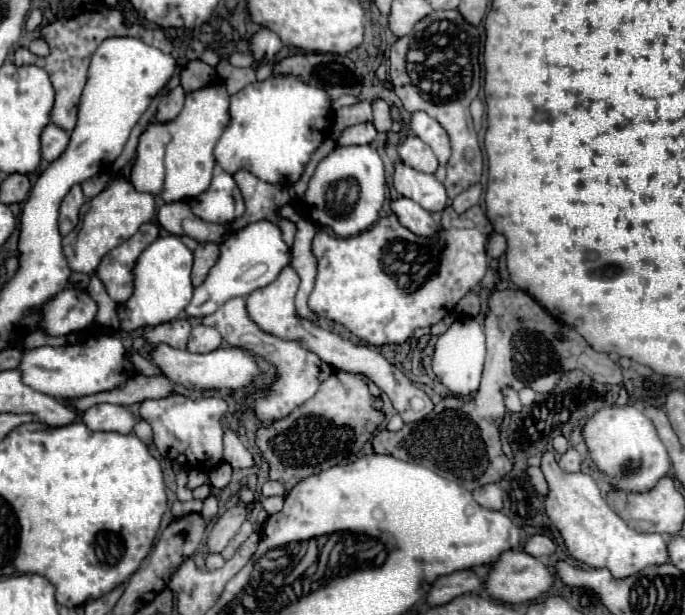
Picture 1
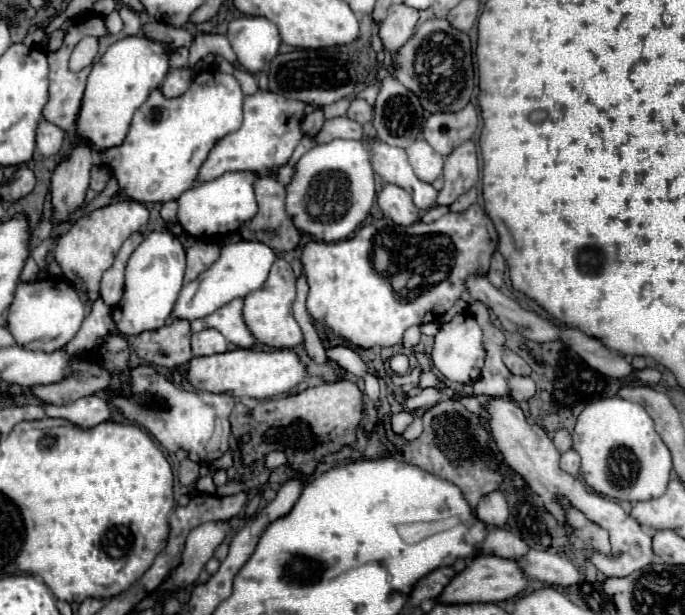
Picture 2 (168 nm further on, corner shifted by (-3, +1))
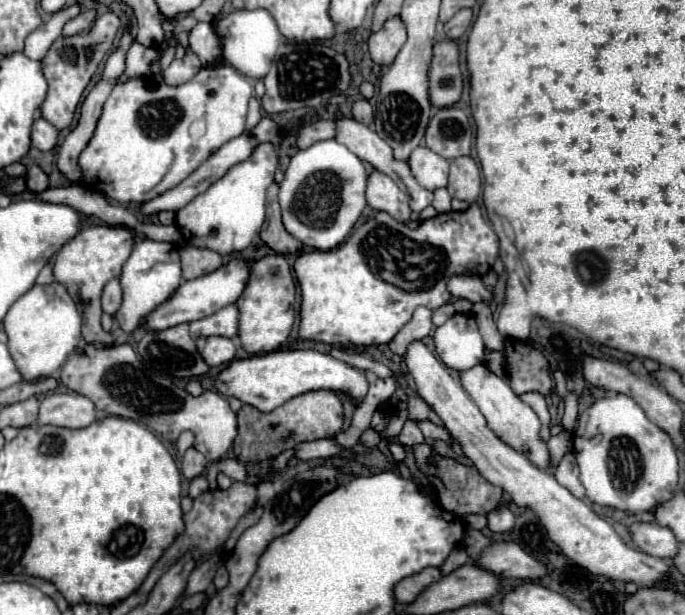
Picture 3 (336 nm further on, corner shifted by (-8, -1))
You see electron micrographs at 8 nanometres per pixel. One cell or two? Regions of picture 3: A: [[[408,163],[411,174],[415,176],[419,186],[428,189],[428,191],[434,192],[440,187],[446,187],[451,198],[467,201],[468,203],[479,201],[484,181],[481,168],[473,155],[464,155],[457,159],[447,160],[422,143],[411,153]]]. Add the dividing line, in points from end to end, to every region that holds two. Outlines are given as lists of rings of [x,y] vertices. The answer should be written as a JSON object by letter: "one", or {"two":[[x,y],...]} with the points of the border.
{"A":{"two":[[450,160],[448,173],[446,186]]}}

